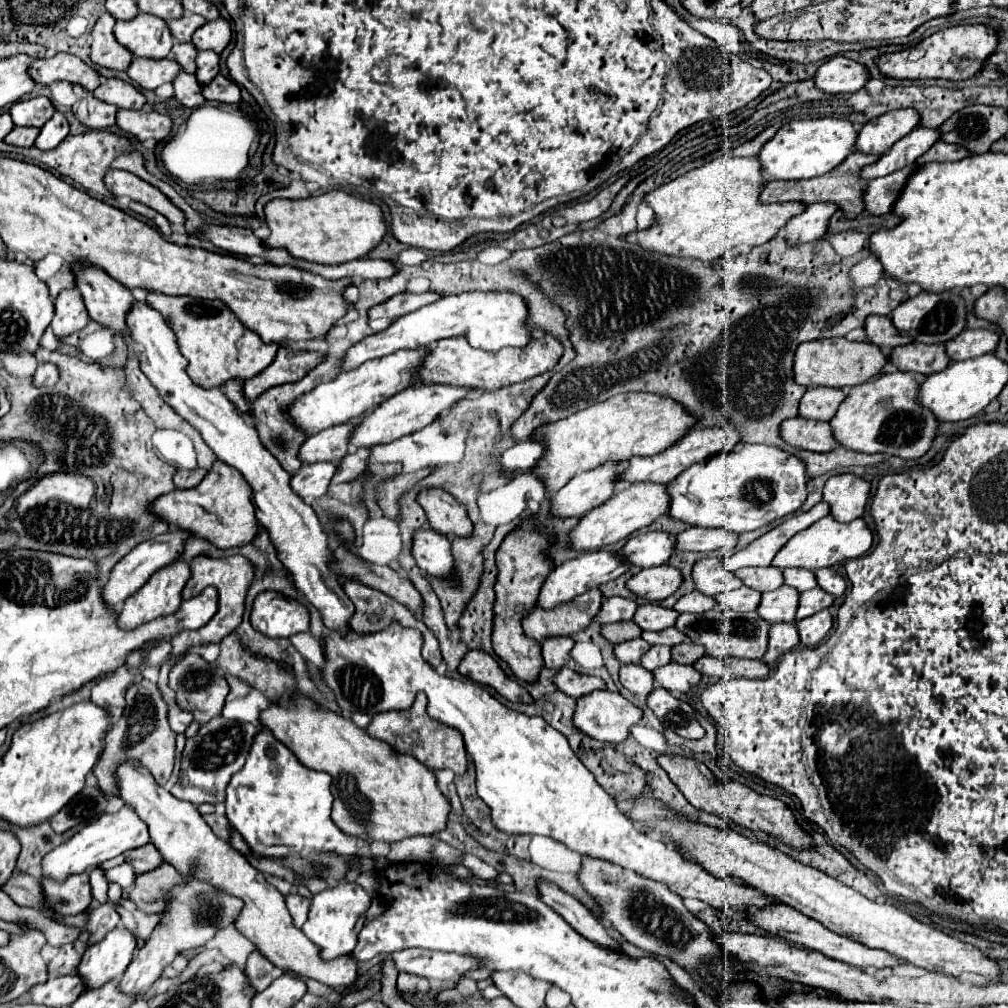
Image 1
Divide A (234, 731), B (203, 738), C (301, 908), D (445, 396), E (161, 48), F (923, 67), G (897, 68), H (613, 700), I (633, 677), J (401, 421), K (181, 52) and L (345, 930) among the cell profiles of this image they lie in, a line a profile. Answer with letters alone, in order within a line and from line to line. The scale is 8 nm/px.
A B
C
D J
E
F G
H
I
K
L

